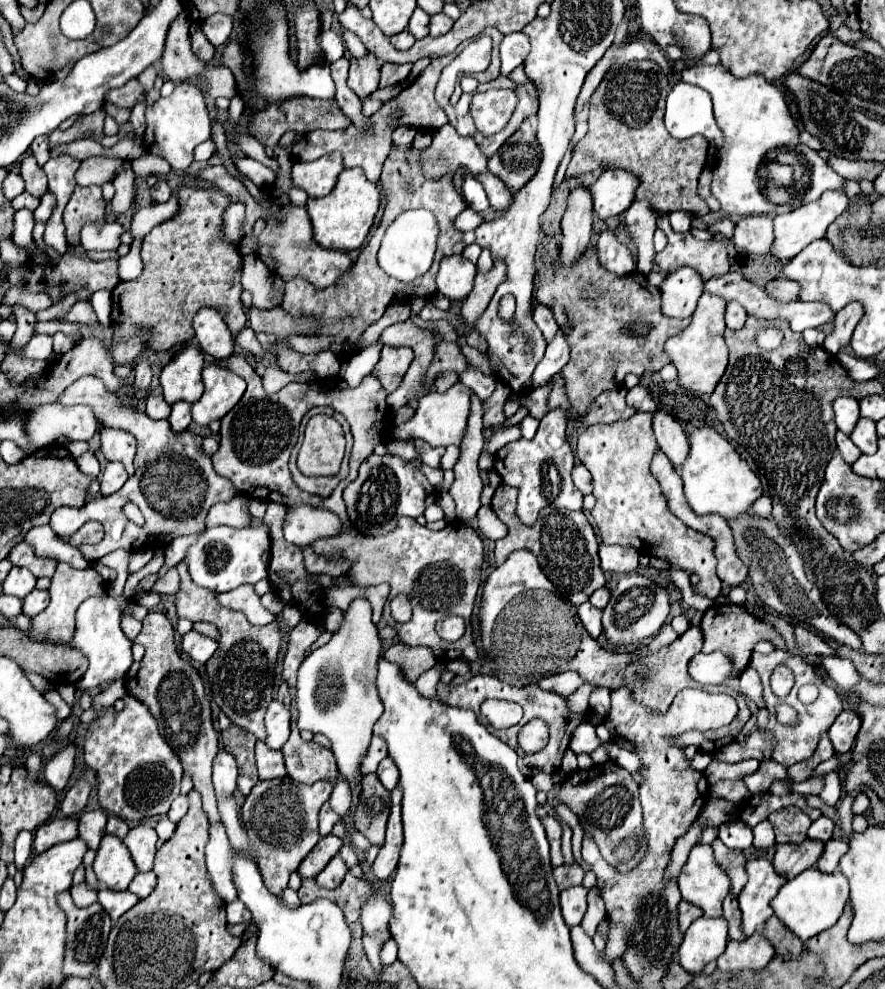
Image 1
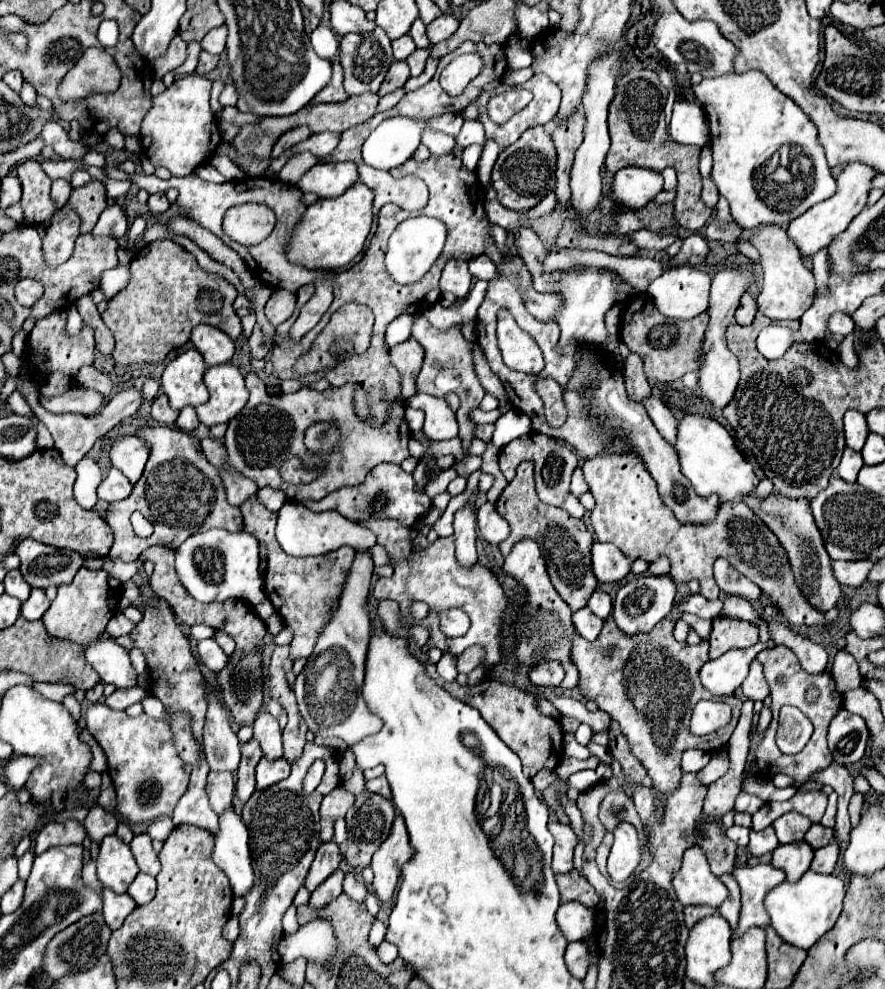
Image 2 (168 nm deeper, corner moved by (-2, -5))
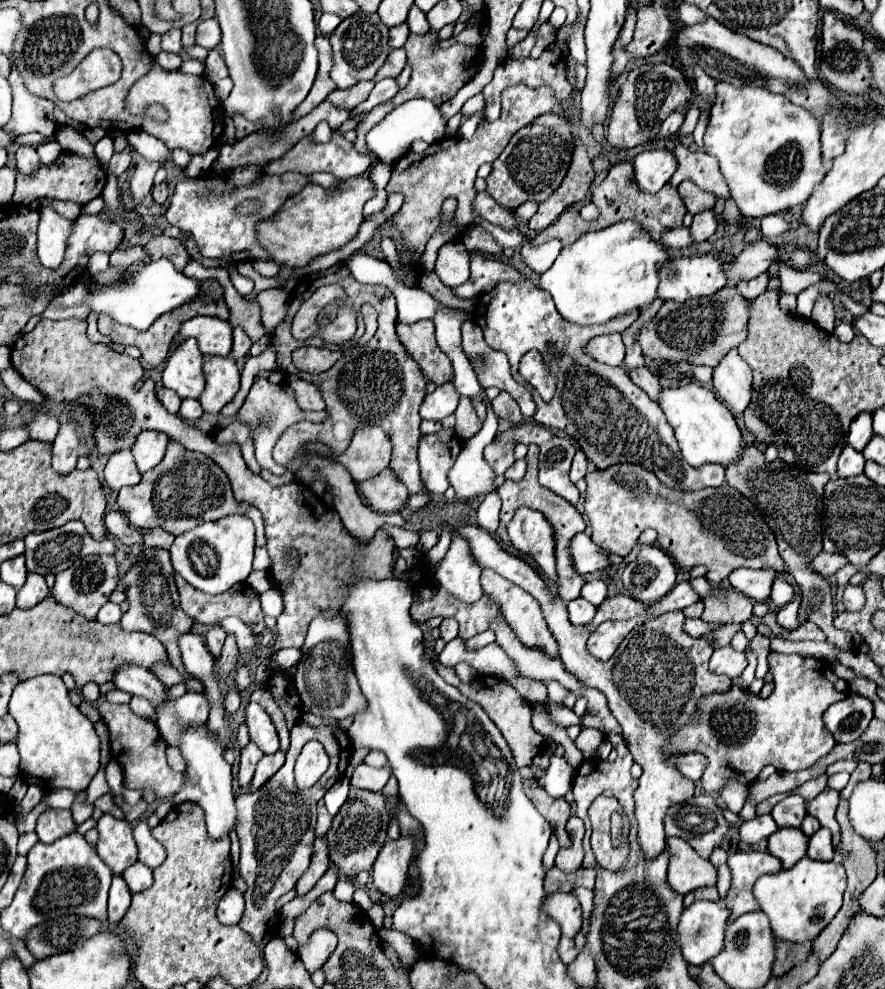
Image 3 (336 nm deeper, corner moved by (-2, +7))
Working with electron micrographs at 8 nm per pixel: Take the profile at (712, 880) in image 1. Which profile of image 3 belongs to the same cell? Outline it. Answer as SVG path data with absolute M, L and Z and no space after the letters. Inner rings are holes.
M667 838L669 850L669 868L667 882L677 894L687 894L701 886L713 886L717 880L717 870L701 858L695 850L691 850L685 840Z

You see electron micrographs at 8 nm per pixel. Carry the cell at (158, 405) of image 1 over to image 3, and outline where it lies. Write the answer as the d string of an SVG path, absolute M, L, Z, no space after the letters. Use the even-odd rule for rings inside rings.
M161 388L161 390L157 392L157 398L161 400L161 404L163 404L171 414L177 414L177 412L179 412L181 398L179 398L175 392L171 392L171 390L167 390L167 388Z

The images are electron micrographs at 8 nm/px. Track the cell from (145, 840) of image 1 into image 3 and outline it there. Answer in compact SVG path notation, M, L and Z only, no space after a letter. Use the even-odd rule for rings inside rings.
M139 822L133 828L133 836L139 848L139 862L143 862L149 868L157 868L165 860L165 848L151 836L151 830L147 822Z

